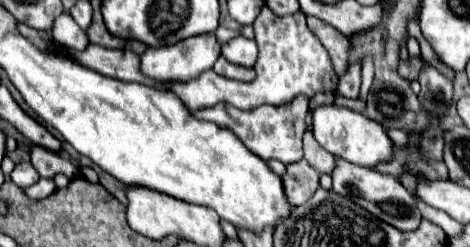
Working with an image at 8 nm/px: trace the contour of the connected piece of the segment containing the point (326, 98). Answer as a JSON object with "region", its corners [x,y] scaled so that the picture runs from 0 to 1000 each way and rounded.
{"region":[[[677,377],[672,389],[660,401],[660,449],[655,449],[655,466],[664,466],[664,441],[672,441],[677,425],[709,421],[711,397],[713,393],[709,377]]]}

